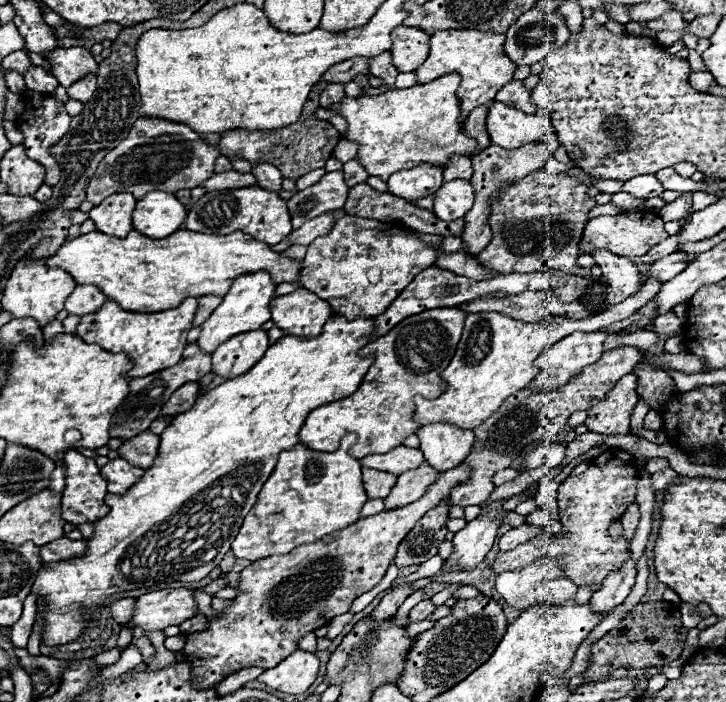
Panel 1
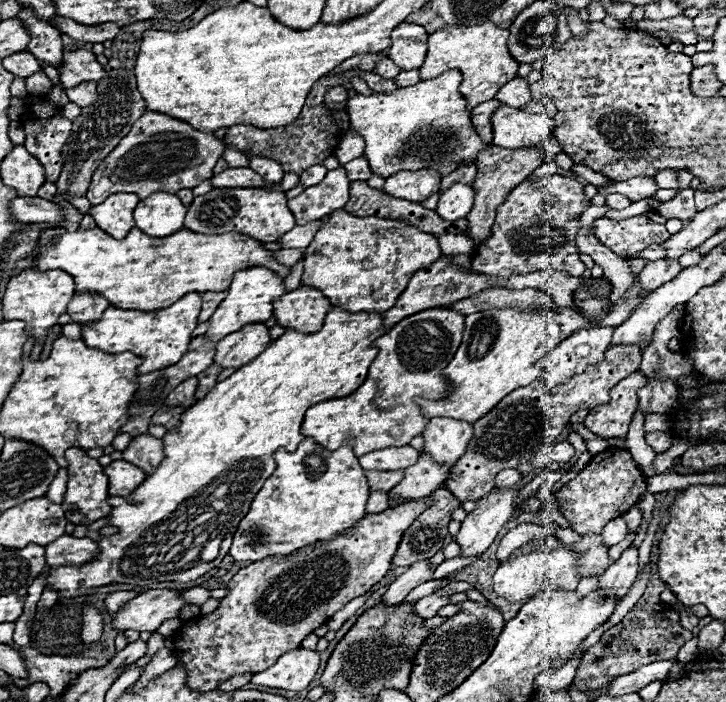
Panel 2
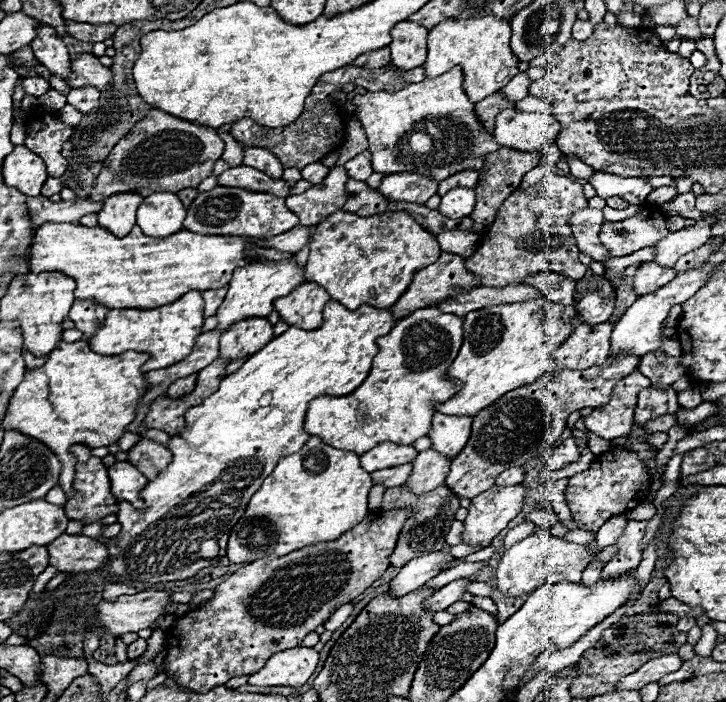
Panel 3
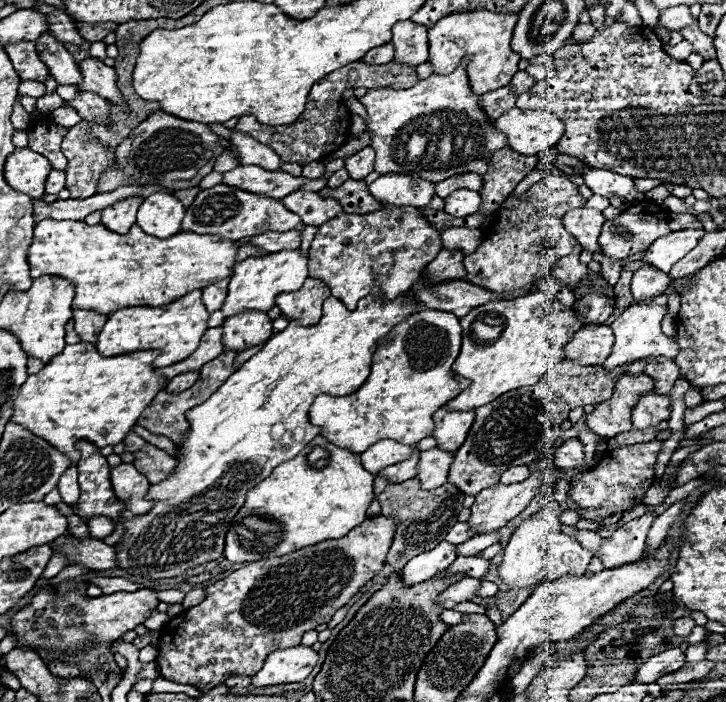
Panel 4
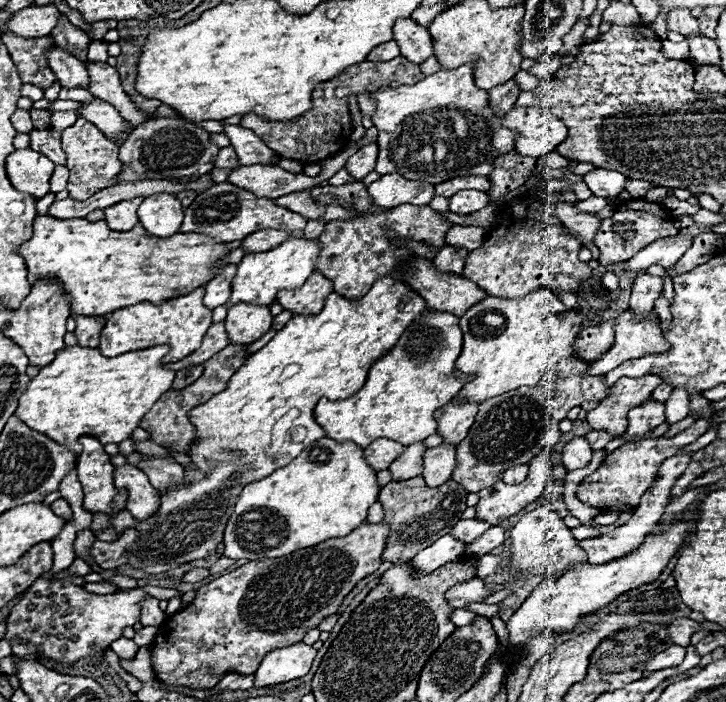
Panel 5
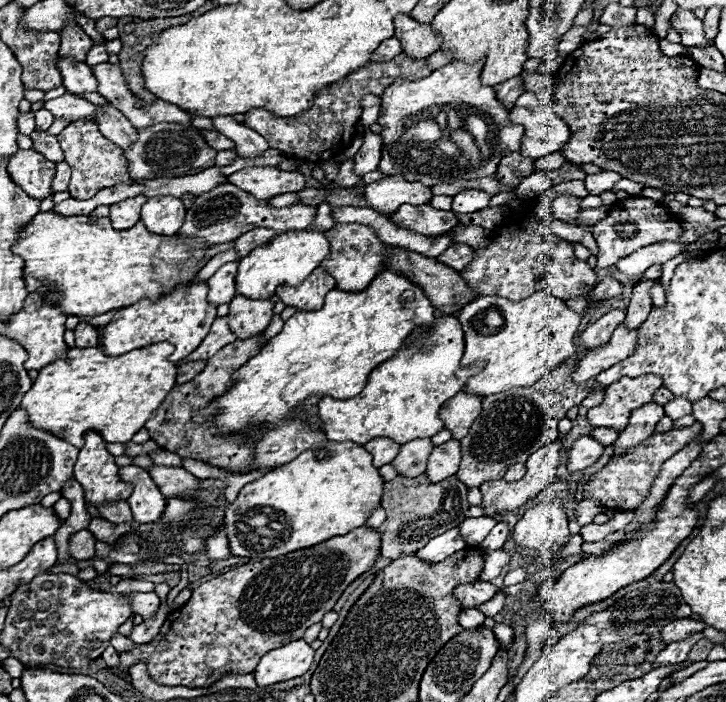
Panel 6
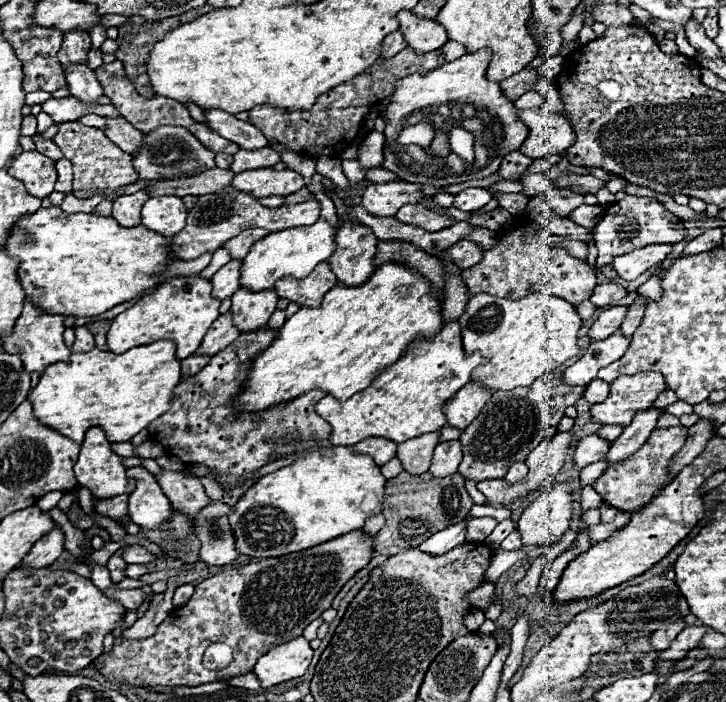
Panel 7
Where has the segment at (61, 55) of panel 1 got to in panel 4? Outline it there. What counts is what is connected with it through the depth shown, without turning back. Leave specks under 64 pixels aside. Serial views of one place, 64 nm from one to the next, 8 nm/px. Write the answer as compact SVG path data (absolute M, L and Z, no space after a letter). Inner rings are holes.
M84 58L78 62L80 74L82 74L82 82L76 86L78 90L88 90L88 92L96 92L98 96L112 100L118 106L126 106L120 98L120 92L116 88L116 72L114 68L106 66L102 60L98 58Z

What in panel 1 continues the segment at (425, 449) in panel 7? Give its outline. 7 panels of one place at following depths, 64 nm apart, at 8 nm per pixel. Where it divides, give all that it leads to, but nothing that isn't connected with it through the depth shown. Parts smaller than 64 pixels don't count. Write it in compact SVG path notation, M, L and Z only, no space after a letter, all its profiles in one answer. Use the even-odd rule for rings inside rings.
M362 468L362 480L364 480L364 490L370 500L386 498L392 486L396 484L396 476L388 472L372 472L372 468Z

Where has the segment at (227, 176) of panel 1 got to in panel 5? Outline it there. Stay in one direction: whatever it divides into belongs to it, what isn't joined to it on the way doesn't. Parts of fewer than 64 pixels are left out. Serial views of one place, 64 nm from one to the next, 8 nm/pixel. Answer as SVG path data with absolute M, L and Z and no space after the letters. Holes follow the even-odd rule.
M238 166L228 174L228 182L252 192L258 198L280 198L292 192L308 190L320 182L320 178L310 178L306 174L292 174L278 166Z

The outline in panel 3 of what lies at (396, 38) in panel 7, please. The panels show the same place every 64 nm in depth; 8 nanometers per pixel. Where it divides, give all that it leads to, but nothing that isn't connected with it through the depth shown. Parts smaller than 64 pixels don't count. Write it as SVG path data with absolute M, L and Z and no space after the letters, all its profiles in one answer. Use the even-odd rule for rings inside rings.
M380 48L380 50L358 56L352 64L362 68L380 68L380 66L386 66L388 62L390 62L390 48Z

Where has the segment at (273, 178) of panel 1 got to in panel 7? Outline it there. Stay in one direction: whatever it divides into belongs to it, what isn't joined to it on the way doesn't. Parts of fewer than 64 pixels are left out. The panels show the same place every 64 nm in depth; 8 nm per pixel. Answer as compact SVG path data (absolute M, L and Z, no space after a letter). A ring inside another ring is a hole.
M210 110L206 112L206 124L208 128L212 128L214 132L218 132L220 136L236 142L242 150L260 150L268 146L268 140L264 138L264 134L254 128L248 122L238 120L234 114L228 114L224 110Z

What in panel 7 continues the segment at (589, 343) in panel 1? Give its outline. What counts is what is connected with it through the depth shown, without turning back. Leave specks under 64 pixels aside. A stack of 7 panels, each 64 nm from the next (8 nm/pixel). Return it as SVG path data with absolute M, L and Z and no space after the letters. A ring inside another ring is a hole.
M614 306L600 314L600 318L590 326L588 338L590 340L606 340L616 328L620 328L622 320L626 318L628 306Z

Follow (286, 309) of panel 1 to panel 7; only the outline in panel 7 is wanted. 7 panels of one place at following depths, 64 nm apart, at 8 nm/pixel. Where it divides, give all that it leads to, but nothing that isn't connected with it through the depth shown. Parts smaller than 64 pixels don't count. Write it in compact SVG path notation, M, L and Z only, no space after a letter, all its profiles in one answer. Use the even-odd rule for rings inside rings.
M320 262L314 268L314 272L310 276L306 276L304 280L284 278L284 280L278 280L274 284L274 288L280 298L296 302L298 306L316 308L316 306L320 306L324 292L328 292L328 288L334 288L336 284L338 284L338 280L332 274L332 270L328 268L328 264Z

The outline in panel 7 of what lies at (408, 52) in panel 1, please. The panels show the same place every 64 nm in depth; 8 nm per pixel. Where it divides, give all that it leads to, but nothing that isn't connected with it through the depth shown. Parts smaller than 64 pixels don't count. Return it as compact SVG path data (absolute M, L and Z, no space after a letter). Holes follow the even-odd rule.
M410 10L398 12L398 24L408 48L414 52L434 52L448 42L446 30L438 26L436 20L418 18Z

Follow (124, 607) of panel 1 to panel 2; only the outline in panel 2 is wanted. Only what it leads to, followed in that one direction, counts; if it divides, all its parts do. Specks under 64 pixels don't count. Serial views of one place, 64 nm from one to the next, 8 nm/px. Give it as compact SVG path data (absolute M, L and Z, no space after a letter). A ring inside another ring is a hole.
M126 590L110 592L108 598L106 598L106 606L108 606L110 616L116 616L116 612L122 608L122 604L126 604L128 600L132 600L134 596L136 596L136 592L126 592Z

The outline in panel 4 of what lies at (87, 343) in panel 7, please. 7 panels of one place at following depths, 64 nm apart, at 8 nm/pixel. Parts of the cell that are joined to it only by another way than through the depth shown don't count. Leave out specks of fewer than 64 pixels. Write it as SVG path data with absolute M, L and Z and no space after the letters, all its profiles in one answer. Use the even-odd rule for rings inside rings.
M74 308L72 318L74 318L74 322L76 322L76 332L80 334L80 338L82 338L84 342L90 342L90 344L96 344L96 336L100 334L102 326L104 326L106 320L108 320L106 314L86 312L86 310L80 310L80 308Z

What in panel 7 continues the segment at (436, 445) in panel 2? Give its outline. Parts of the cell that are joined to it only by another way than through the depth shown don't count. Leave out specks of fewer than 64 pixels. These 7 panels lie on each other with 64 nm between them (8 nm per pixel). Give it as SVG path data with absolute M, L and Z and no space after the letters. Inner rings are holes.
M466 384L456 392L446 404L444 404L444 414L448 420L448 426L466 430L468 424L480 414L482 406L488 402L492 396L490 390L478 386L478 384Z

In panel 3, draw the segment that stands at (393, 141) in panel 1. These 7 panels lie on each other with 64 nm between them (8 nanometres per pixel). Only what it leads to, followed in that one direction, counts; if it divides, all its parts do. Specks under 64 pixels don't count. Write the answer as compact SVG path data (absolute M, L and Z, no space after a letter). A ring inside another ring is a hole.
M454 66L438 78L426 78L392 94L368 92L352 98L356 106L354 116L360 120L370 142L368 152L374 172L384 176L396 172L428 174L440 182L448 178L448 160L452 160L452 168L456 168L452 170L454 174L482 168L484 156L500 146L478 122L474 104L462 90L462 82L462 68Z

